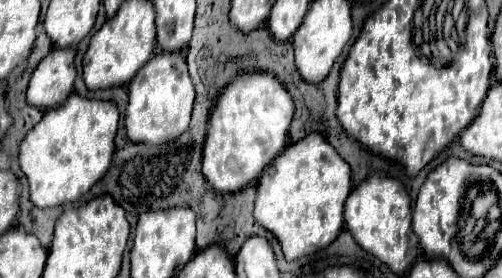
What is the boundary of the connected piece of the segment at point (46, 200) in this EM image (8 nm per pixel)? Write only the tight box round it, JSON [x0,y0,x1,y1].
[19,93,119,209]

